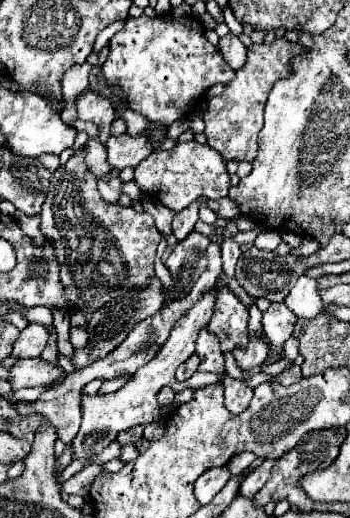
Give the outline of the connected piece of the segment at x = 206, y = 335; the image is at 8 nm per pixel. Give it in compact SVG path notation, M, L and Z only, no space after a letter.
M200 329L196 339L196 353L200 357L198 371L210 371L220 377L224 377L224 357L220 351L220 341L214 333L206 329Z

